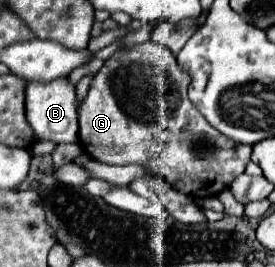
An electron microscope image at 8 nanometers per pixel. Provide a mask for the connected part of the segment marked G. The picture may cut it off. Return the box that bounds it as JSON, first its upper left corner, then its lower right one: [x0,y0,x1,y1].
[79,43,251,197]

